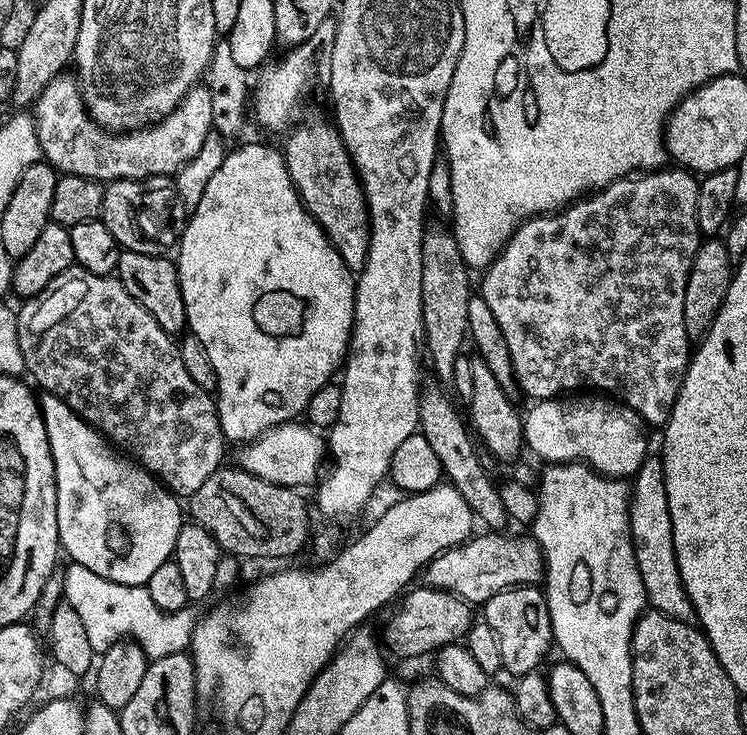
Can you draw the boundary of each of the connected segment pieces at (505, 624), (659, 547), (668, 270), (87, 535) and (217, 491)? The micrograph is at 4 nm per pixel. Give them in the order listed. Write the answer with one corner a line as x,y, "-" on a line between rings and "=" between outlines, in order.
521,586
518,588
503,588
498,594
490,597
485,604
482,605
483,623
490,626
490,630
494,630
494,634
498,637
498,650
502,653
502,669
505,673
509,672
512,678
525,676
528,672
535,672
541,666
544,655
548,652
548,647
553,647
552,627
550,626
550,614
546,606
546,598
543,591
536,586
=
648,454
631,481
628,526
638,574
642,574
642,586
646,590
647,607
670,618
691,621
694,616
692,603
682,586
678,562
674,558
674,536
670,526
670,508
666,502
664,461
659,455
=
665,166
643,174
621,176
603,188
573,200
563,210
542,216
529,216
523,224
516,227
512,237
504,243
504,249
483,273
484,281
478,284
478,292
483,296
486,306
490,306
498,326
502,326
502,338
506,338
510,362
513,363
516,383
521,393
524,391
526,395
532,396
533,401
537,401
551,400
577,390
595,390
633,408
645,425
667,424
690,359
690,337
682,318
682,298
686,294
686,278
690,274
692,259
702,243
702,234
696,225
697,202
697,177
679,166
=
44,394
39,402
54,462
58,534
63,555
68,555
67,559
73,564
81,564
94,570
94,574
102,574
102,578
110,578
110,582
147,585
150,574
154,574
162,562
173,559
182,523
181,501
142,465
117,451
92,425
70,410
62,398
=
221,466
217,472
210,474
210,478
206,478
206,482
202,482
202,486
198,486
198,490
186,504
186,512
188,512
195,523
202,525
205,530
208,531
211,536
213,536
218,542
218,546
225,553
237,556
239,558
246,558
246,556
292,556
295,552
300,552
304,548
304,543
309,543
310,532
308,536
308,508
304,505
304,500
300,497
301,493
294,488
283,488
280,484
271,484
269,480
263,480
258,478
254,474
244,471
243,468
239,466
233,466
233,468
228,468
228,466

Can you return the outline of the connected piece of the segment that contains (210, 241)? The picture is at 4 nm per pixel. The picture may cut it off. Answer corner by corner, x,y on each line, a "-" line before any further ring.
244,144
241,148
234,147
227,153
227,156
220,165
211,169
212,177
204,184
204,193
200,196
200,201
196,204
196,209
191,209
190,215
187,217
184,225
183,233
178,241
178,267
180,270
180,285
182,286
182,302
186,302
186,318
188,319
187,331
191,335
198,338
198,342
202,342
202,346
206,346
206,355
210,358
210,366
214,366
214,374
216,375
216,390
214,399
216,401
216,412
220,416
220,430
224,433
225,441
240,440
239,442
251,442
257,440
263,432
269,432
271,428
276,428
280,424
286,424
295,421
297,417
303,413
305,406
310,402
310,398
322,385
329,383
333,379
332,376
341,371
342,365
348,355
348,340
352,337
352,323
354,322
354,294
356,293
356,281
354,273
346,266
346,262
342,262
342,258
338,254
338,250
334,250
334,246
326,238
326,234
322,230
322,226
308,211
304,208
300,196
296,192
296,187
292,184
292,179
288,173
288,167
284,165
283,155
279,151
276,152
268,144

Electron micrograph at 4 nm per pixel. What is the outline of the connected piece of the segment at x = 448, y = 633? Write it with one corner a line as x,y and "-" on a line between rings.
427,586
419,587
403,593
399,601
400,609
390,613
384,624
382,644
389,657
397,656
400,660
408,660
411,656
435,653
442,646
457,643
461,638
467,637
468,629
474,623
473,605
449,592
439,592
436,588

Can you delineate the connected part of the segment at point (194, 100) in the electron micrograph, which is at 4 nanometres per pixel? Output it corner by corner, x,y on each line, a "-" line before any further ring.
72,74
55,76
34,105
36,133
43,159
57,173
101,182
172,176
179,168
189,167
213,129
212,113
211,90
207,86
197,86
189,90
182,103
163,120
131,131
109,132
88,115
77,77

